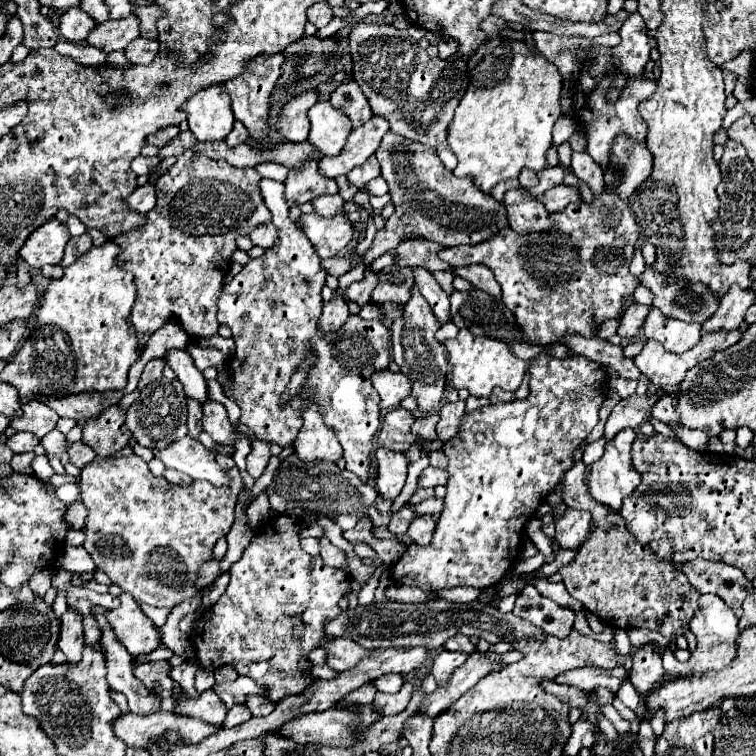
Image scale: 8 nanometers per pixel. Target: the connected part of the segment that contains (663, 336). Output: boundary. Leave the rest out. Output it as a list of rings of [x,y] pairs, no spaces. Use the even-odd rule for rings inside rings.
[[[653,307],[643,323],[643,335],[659,341],[669,353],[685,353],[697,345],[701,337],[701,325],[669,319]]]

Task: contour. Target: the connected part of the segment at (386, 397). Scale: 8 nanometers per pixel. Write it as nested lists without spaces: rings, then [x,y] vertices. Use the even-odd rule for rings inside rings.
[[[389,369],[377,371],[377,375],[373,375],[373,387],[381,397],[379,407],[385,411],[395,409],[407,395],[411,395],[409,379],[403,373],[391,373]]]

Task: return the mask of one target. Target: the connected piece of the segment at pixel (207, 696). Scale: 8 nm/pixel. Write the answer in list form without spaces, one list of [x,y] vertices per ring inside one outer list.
[[[209,689],[209,691],[201,693],[197,699],[187,699],[187,701],[179,699],[175,713],[203,719],[205,723],[211,723],[211,725],[223,725],[227,707],[225,707],[225,703],[221,703],[217,693],[213,689]]]

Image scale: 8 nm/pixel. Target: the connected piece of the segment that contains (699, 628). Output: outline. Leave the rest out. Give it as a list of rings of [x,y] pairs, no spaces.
[[[701,595],[699,599],[699,611],[693,613],[693,621],[689,623],[693,635],[697,637],[697,647],[691,651],[689,661],[679,663],[670,650],[662,655],[662,664],[665,673],[671,677],[691,675],[691,673],[705,673],[705,671],[719,671],[725,665],[729,665],[737,657],[737,637],[741,633],[739,619],[735,617],[733,609],[729,609],[721,597],[717,595]]]

